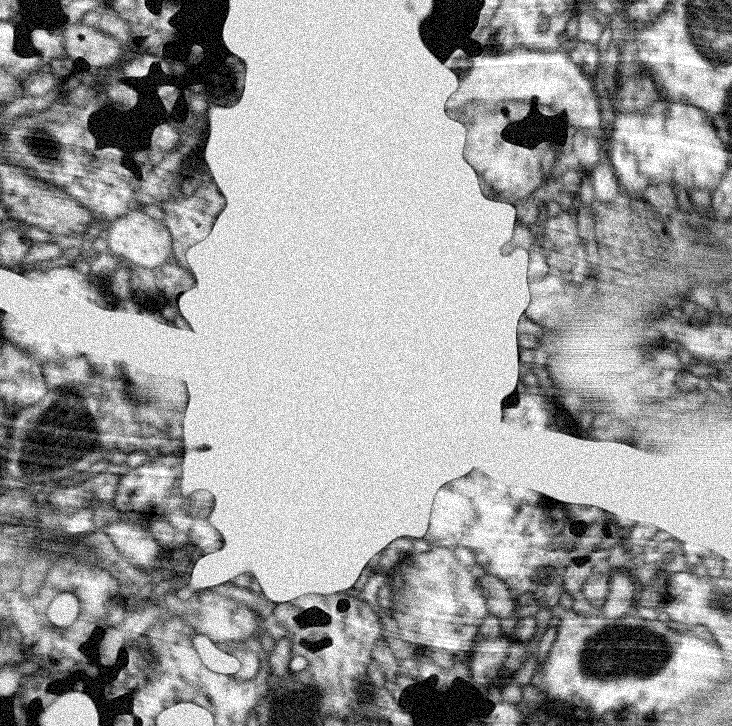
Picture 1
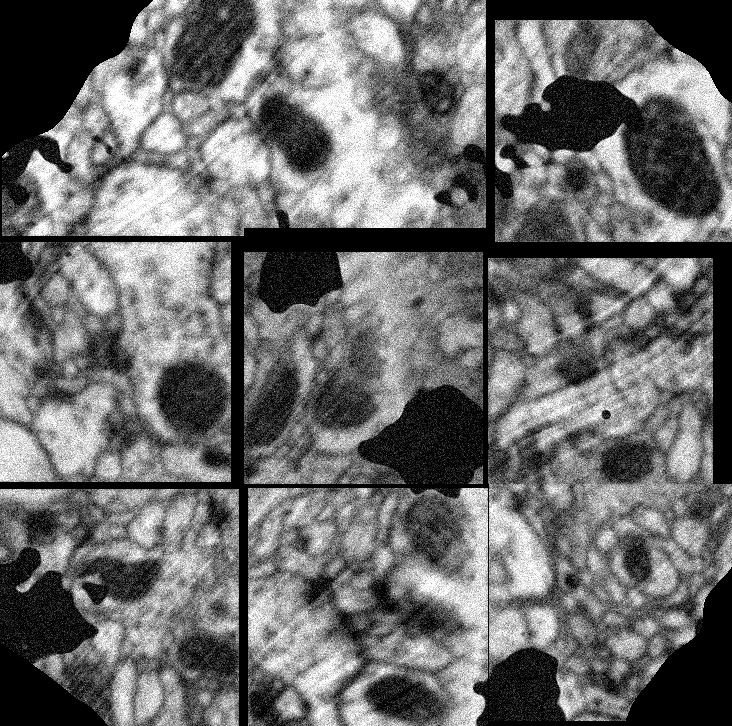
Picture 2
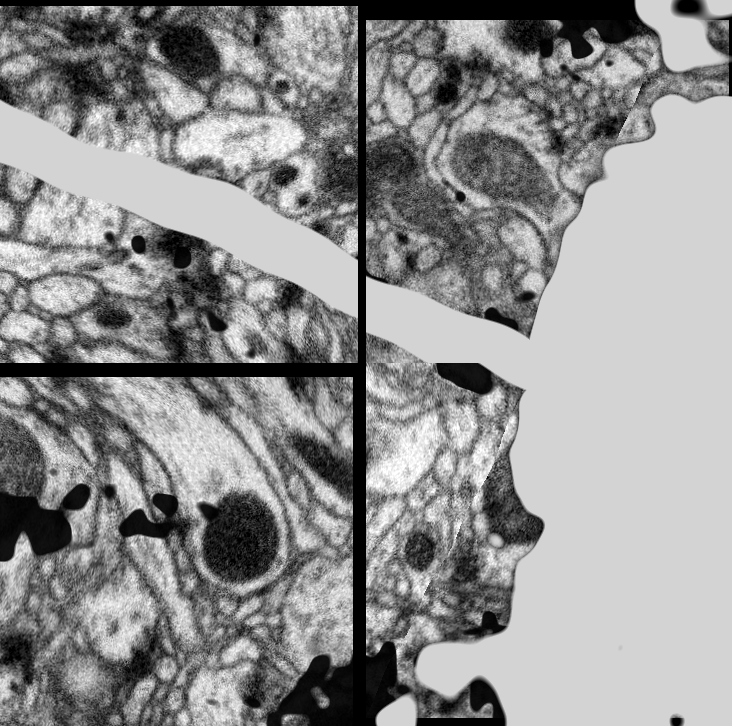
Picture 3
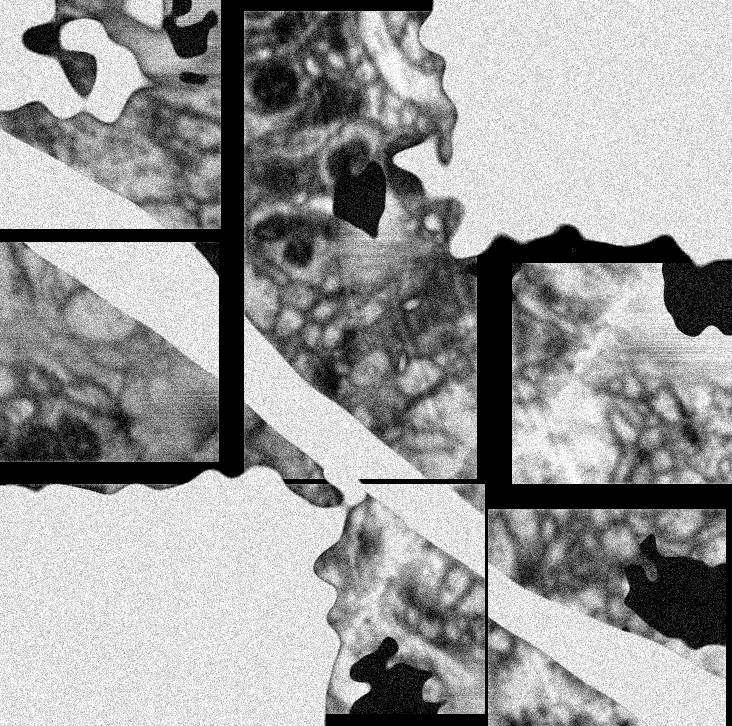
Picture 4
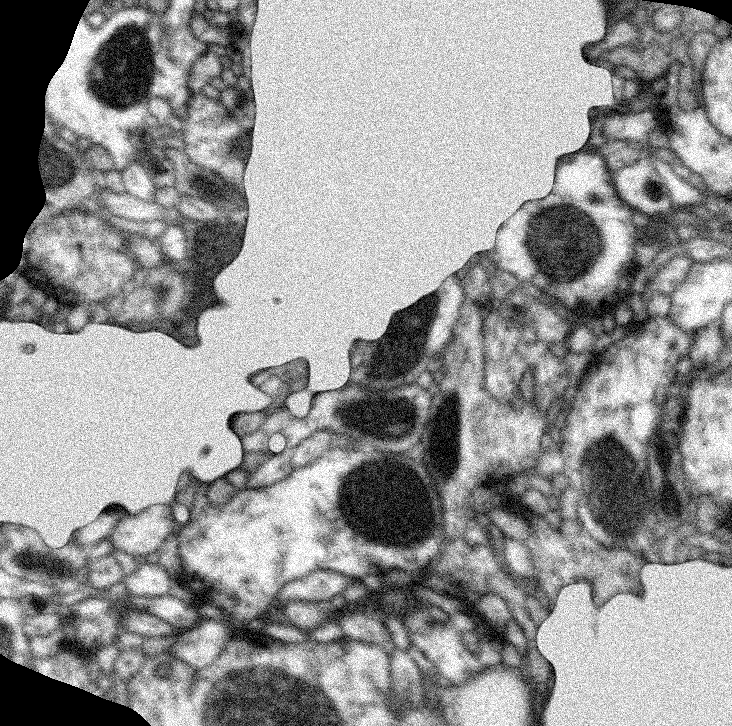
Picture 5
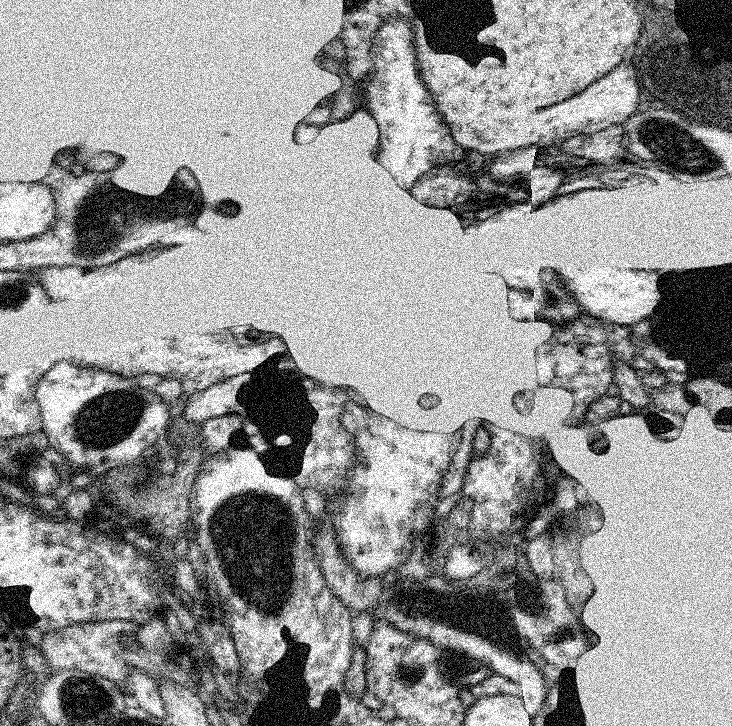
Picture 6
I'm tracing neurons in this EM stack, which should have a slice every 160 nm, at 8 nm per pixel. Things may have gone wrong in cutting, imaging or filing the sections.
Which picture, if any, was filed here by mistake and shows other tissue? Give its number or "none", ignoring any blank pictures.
6

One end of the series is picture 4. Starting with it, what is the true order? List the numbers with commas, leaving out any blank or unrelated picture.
4, 1, 2, 5, 3

